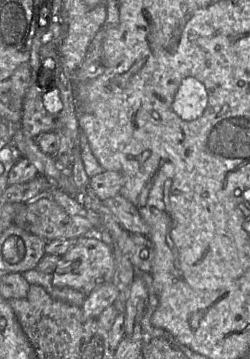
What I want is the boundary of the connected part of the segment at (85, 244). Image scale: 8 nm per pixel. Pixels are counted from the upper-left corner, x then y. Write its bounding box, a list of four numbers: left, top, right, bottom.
[52,233,115,296]

